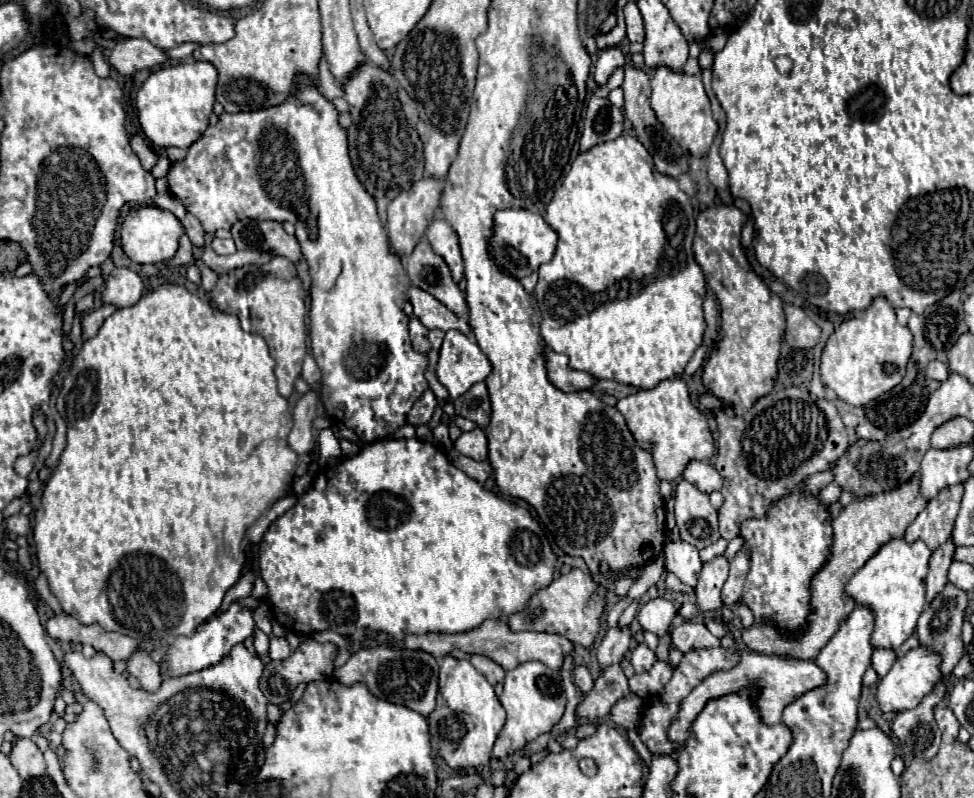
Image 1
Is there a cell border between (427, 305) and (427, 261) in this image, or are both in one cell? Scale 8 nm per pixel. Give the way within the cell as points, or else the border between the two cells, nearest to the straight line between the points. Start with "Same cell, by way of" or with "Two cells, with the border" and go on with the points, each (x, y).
Two cells, with the border (411, 285), (421, 288), (434, 296), (446, 308), (455, 312), (456, 316), (466, 318)

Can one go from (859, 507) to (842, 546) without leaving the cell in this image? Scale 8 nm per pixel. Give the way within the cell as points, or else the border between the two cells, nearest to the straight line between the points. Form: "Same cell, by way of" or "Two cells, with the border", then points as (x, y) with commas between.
Same cell, by way of (844, 543)

